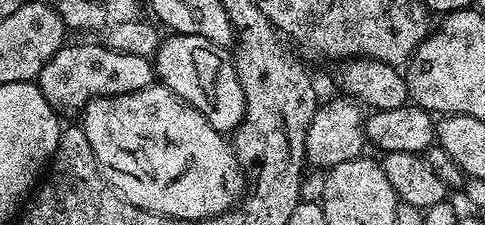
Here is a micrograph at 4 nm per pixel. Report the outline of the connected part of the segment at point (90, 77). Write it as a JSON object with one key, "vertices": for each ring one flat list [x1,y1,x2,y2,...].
{"vertices":[[66,43,43,67,35,83,43,91,47,103,59,115,80,114,88,101,96,97,114,97,124,93,143,91,154,84,155,65,143,55,123,54,100,45,72,45]]}

